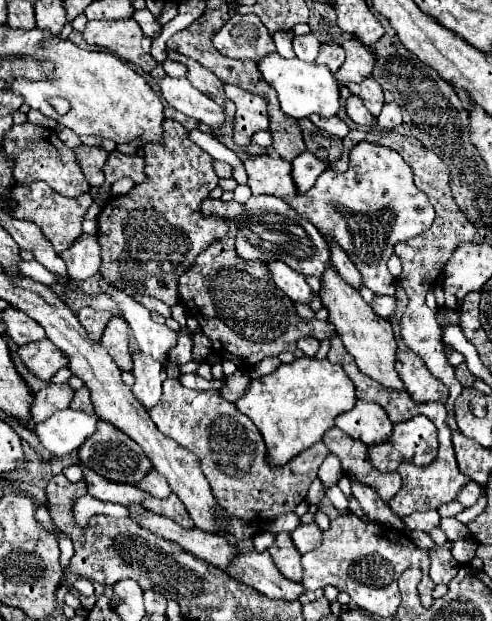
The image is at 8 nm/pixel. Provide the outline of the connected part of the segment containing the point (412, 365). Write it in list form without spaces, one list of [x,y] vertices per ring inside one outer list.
[[[397,284],[395,298],[397,298],[397,310],[389,318],[389,322],[393,324],[393,330],[395,330],[397,346],[399,346],[395,368],[397,368],[399,376],[403,378],[409,396],[415,402],[447,402],[447,398],[449,398],[447,386],[429,372],[423,358],[419,354],[415,354],[411,348],[407,348],[407,344],[403,342],[403,338],[399,334],[399,318],[407,306],[407,296],[399,284]]]

